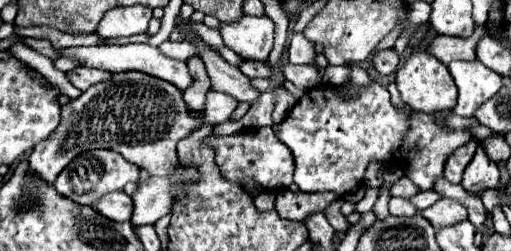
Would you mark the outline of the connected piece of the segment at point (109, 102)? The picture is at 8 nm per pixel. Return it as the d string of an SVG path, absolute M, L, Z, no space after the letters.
M141 71L113 73L113 79L95 83L95 87L89 87L61 107L59 127L53 131L53 135L49 135L49 139L43 139L37 143L37 147L33 147L29 153L29 167L47 183L53 183L67 163L81 151L113 149L129 163L147 169L149 175L169 179L169 175L177 171L177 141L197 131L197 127L229 121L235 107L237 99L210 89L206 94L205 111L193 113L189 107L185 107L183 93L169 81L149 77Z

